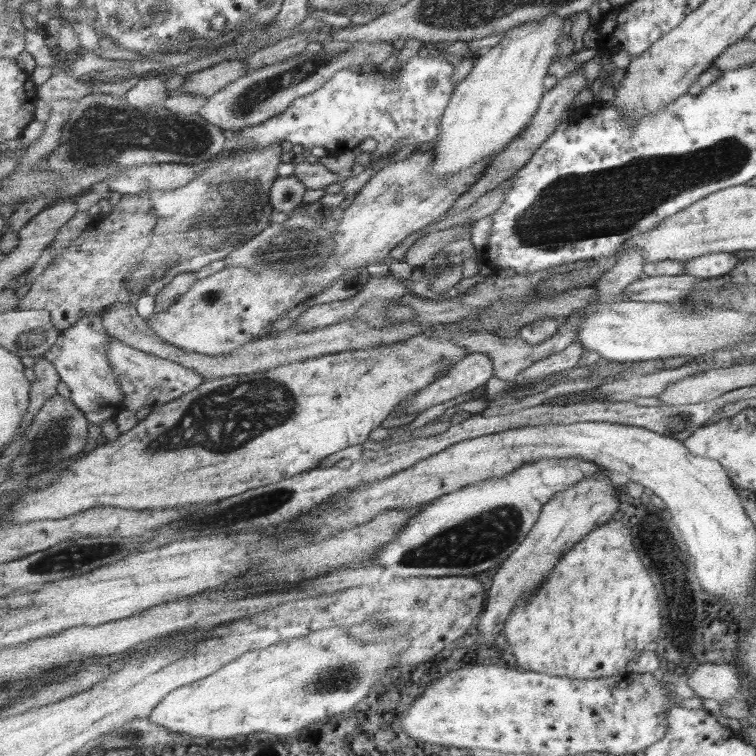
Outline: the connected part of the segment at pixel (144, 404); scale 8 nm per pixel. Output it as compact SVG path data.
M109 333L109 362L113 366L117 384L125 394L125 408L138 412L140 410L161 407L177 398L197 389L205 382L205 376L187 368L174 360L157 356L135 348Z

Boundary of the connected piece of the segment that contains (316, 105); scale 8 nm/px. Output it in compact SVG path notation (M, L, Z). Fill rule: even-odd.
M446 54L438 57L415 55L395 73L379 72L376 69L373 69L372 73L361 73L358 69L343 68L343 70L338 70L333 78L327 80L327 83L319 90L295 99L283 114L258 126L239 131L239 136L235 140L226 140L225 150L221 152L221 155L227 157L233 149L239 149L239 147L269 145L275 141L283 142L283 140L287 140L291 144L300 144L304 149L322 146L329 154L335 156L361 147L365 140L371 138L376 140L377 152L381 155L394 155L398 151L397 144L401 144L401 146L413 144L413 146L424 148L426 142L438 137L443 114L458 85L455 82L455 70L464 58L465 56L461 55ZM431 80L435 82L432 88L429 86Z

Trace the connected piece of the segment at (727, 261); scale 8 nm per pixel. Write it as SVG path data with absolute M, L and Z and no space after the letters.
M713 253L703 256L695 256L691 261L685 262L685 275L711 278L729 273L743 260L735 258L732 253Z

